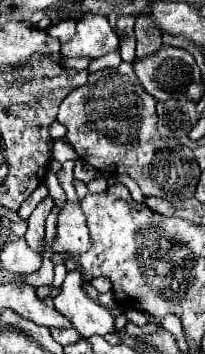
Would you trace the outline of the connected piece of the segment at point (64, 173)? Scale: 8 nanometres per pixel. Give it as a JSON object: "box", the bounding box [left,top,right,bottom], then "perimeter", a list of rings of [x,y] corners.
{"box":[56,159,78,202],"perimeter":[[[77,159],[65,162],[62,165],[62,168],[56,173],[59,183],[66,194],[66,199],[70,202],[78,202],[77,194],[74,187],[75,178],[73,174],[76,161]]]}

